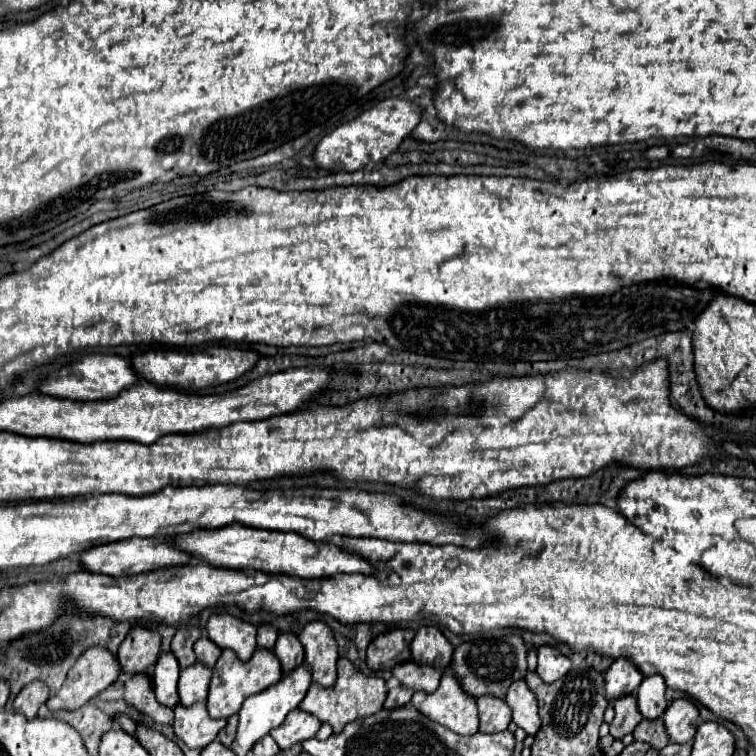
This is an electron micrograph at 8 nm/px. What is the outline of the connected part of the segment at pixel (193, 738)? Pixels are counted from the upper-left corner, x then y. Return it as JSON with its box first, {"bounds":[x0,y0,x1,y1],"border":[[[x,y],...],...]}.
{"bounds":[175,702,227,748],"border":[[[195,702],[193,706],[175,706],[175,736],[181,738],[189,748],[205,748],[217,738],[225,724],[227,720],[215,720],[207,714],[205,702]]]}

